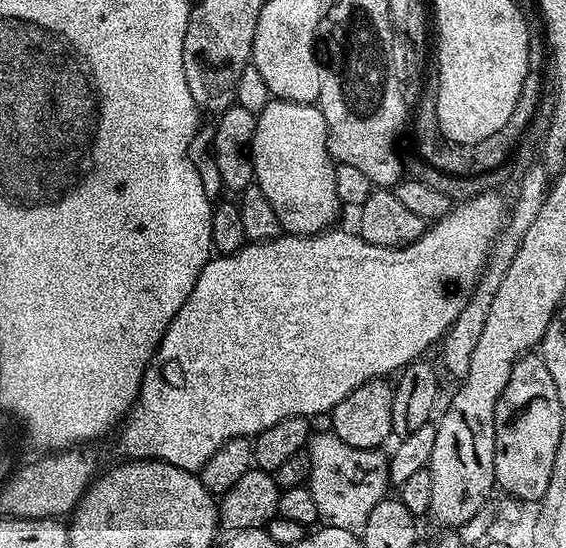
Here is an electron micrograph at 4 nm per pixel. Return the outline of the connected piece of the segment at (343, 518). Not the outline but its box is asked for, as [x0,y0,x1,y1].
[307,433,390,532]

